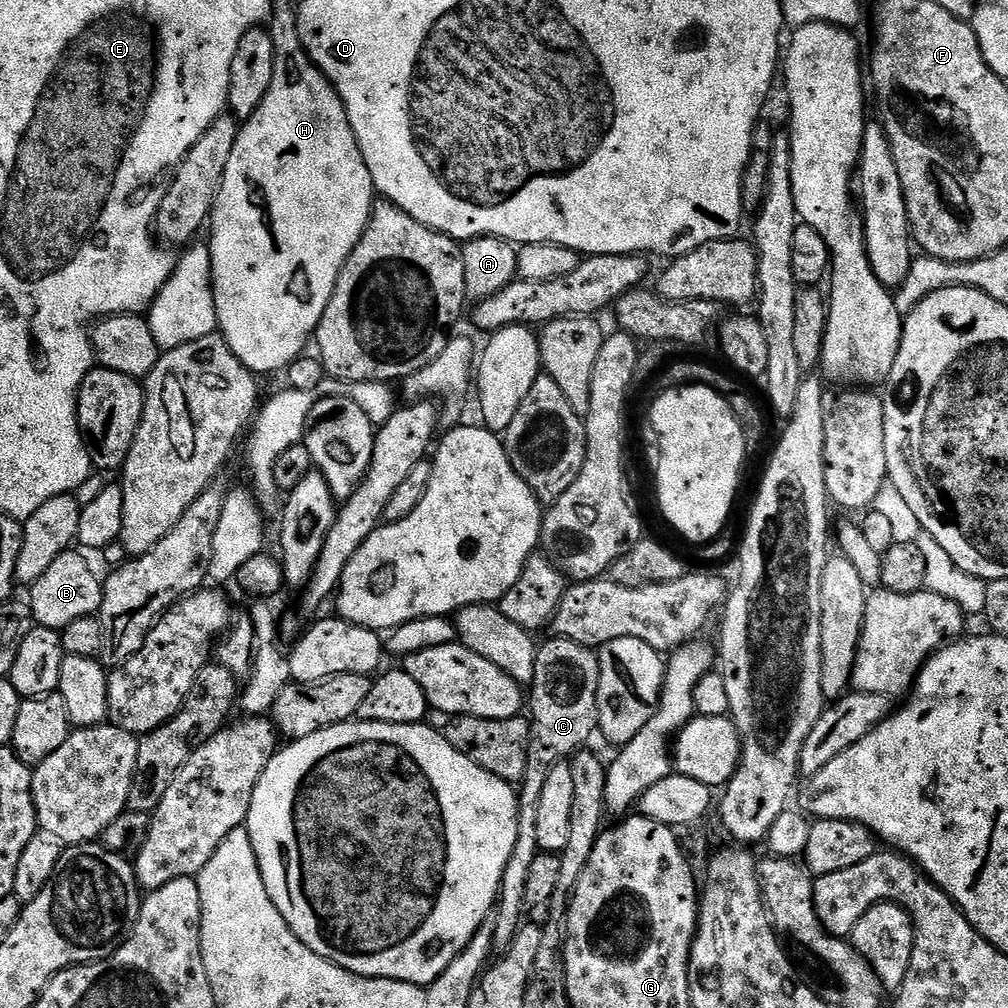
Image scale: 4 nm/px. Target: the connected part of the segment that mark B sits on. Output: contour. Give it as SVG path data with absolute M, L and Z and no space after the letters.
M69 550L54 558L54 563L38 582L31 585L30 603L32 605L33 621L41 628L63 630L77 618L86 618L99 613L104 597L104 585L101 577L96 577L94 569L88 565L88 560L76 550Z

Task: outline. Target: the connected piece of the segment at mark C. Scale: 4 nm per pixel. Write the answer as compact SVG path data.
M548 638L536 650L534 678L530 685L530 750L526 758L526 774L518 784L520 801L520 825L518 842L510 853L510 862L502 874L498 905L494 910L492 946L503 954L520 933L526 916L526 882L530 875L530 865L541 851L538 846L538 806L546 778L554 766L565 763L585 747L584 744L598 732L598 678L600 677L600 658L593 649L578 642Z

